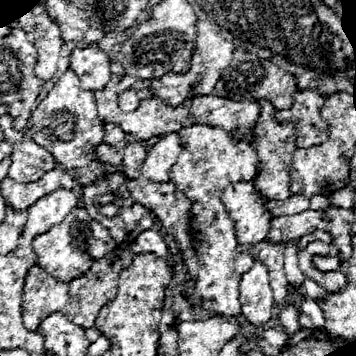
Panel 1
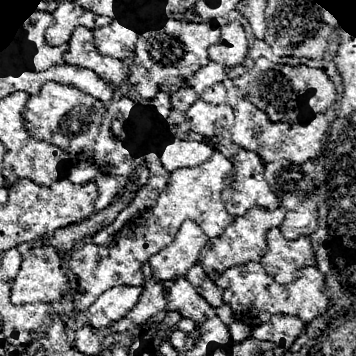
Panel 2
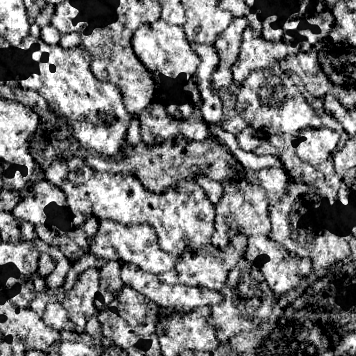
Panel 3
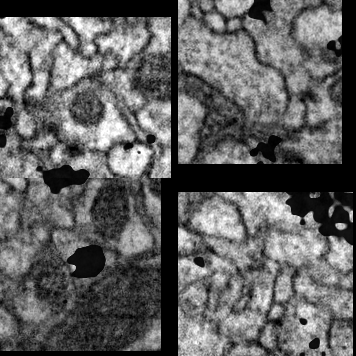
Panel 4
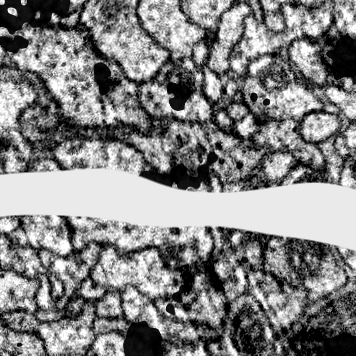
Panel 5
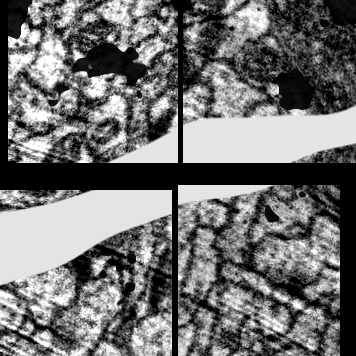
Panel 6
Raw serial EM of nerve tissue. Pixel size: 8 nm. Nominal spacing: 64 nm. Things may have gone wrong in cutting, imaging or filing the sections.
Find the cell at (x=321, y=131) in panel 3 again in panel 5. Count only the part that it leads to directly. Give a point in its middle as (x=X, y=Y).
(x=317, y=127)

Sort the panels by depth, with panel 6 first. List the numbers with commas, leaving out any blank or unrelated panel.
6, 2, 1, 4, 3, 5

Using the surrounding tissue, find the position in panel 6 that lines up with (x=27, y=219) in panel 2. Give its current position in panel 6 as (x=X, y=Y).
(x=75, y=336)

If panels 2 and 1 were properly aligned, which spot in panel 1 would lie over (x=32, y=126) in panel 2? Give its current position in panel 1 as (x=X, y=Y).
(x=60, y=279)

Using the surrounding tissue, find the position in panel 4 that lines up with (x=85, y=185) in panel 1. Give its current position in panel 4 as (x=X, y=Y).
(x=22, y=106)

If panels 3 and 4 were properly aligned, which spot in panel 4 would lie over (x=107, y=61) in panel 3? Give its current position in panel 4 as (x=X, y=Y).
(x=271, y=46)

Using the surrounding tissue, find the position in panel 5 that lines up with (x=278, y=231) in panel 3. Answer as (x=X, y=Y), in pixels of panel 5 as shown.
(x=276, y=257)

